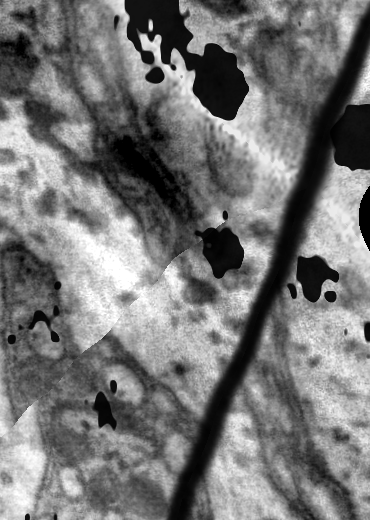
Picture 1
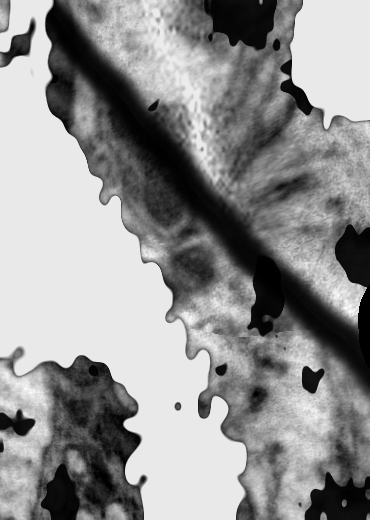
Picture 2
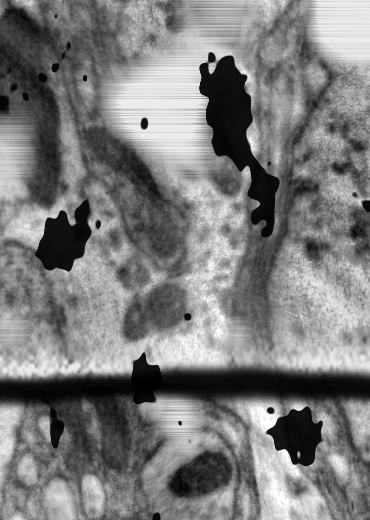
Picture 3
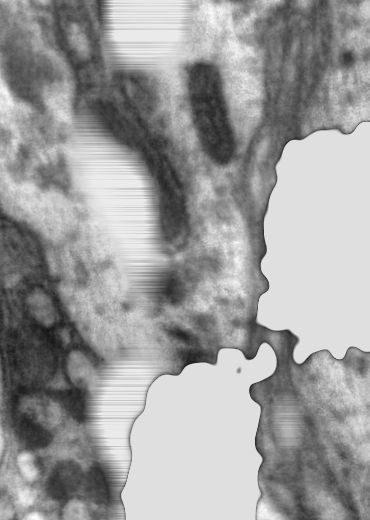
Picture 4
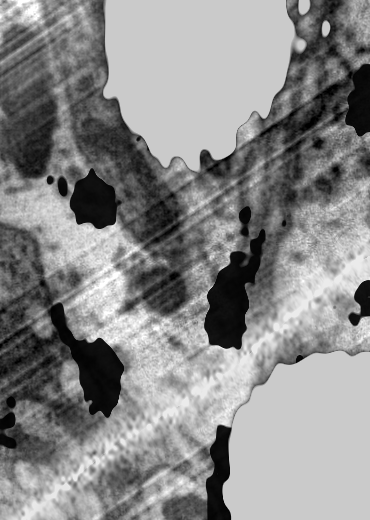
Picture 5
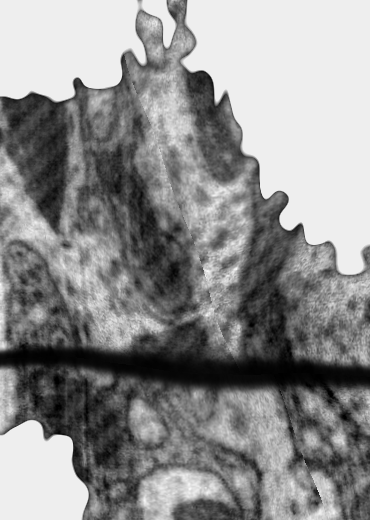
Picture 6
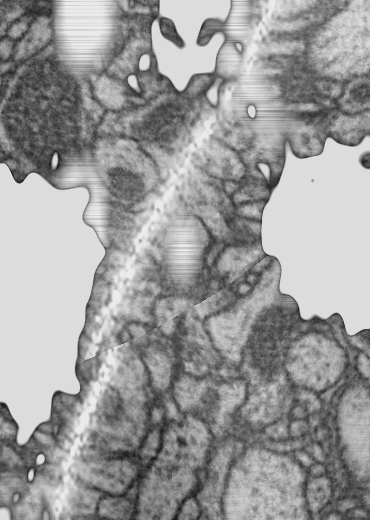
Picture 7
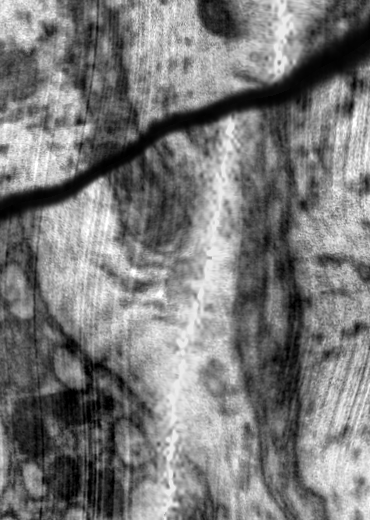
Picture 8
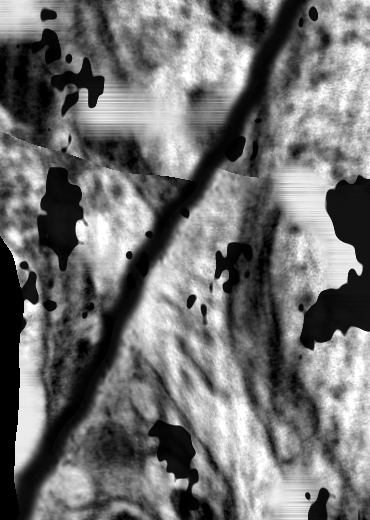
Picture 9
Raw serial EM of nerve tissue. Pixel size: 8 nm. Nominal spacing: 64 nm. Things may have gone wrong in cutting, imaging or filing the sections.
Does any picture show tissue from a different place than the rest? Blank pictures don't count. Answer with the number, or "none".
7

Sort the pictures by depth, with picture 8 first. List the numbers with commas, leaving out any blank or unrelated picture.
8, 1, 4, 9, 5, 3, 6, 2

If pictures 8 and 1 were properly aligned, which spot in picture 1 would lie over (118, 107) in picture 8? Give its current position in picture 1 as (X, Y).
(115, 104)

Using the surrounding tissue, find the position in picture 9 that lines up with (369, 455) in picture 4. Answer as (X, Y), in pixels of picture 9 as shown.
(362, 426)

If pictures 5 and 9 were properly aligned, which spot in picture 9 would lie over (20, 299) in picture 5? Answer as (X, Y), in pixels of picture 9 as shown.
(75, 314)

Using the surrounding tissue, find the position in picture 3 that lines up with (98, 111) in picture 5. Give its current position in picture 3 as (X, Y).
(99, 117)

